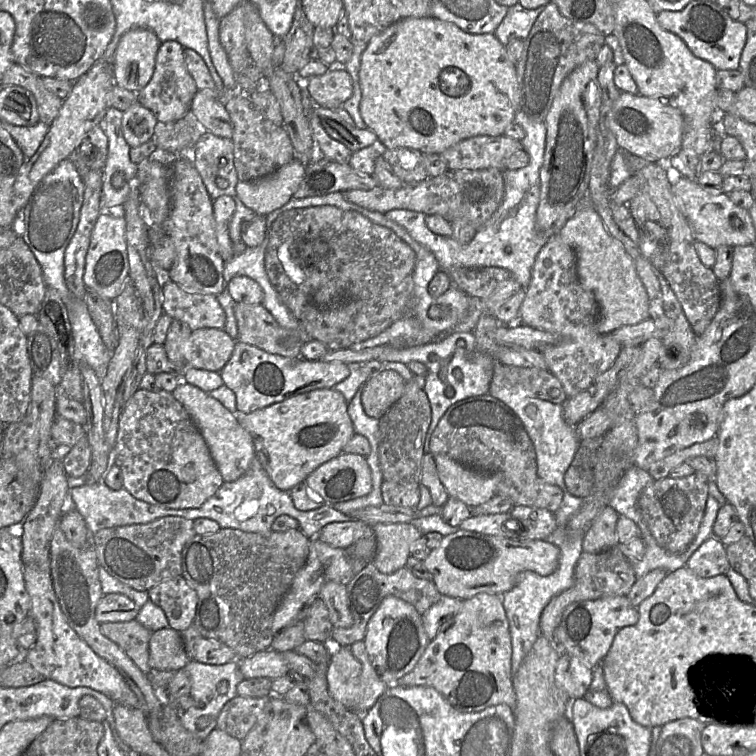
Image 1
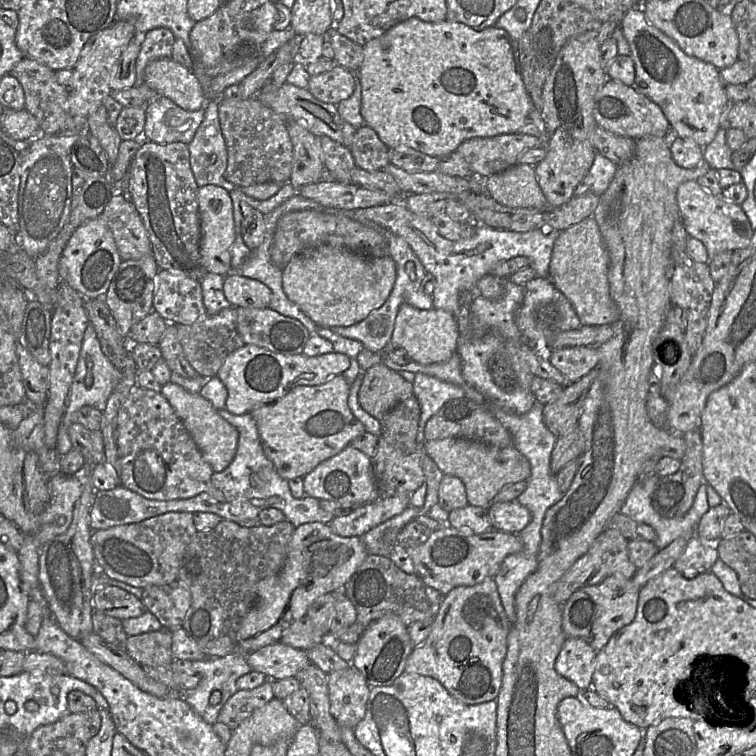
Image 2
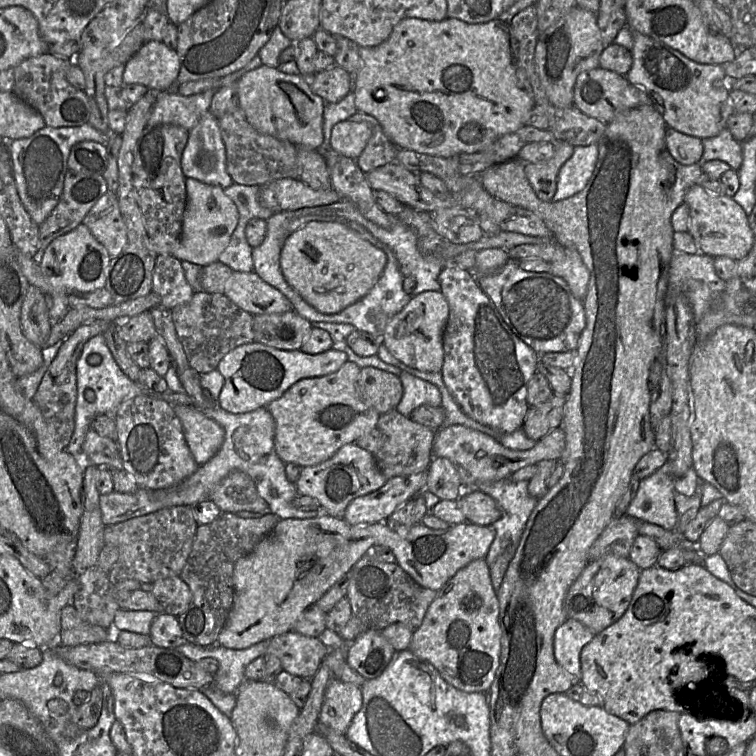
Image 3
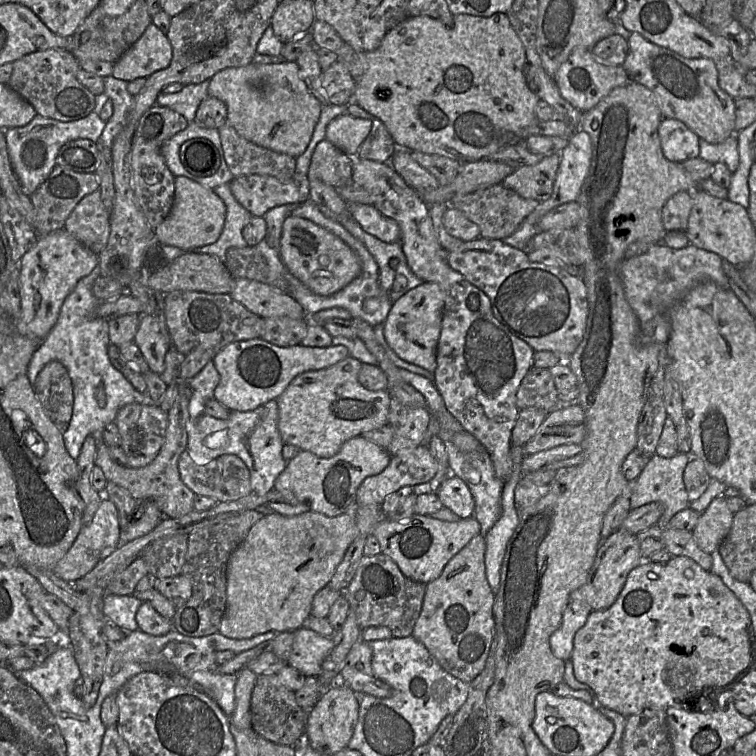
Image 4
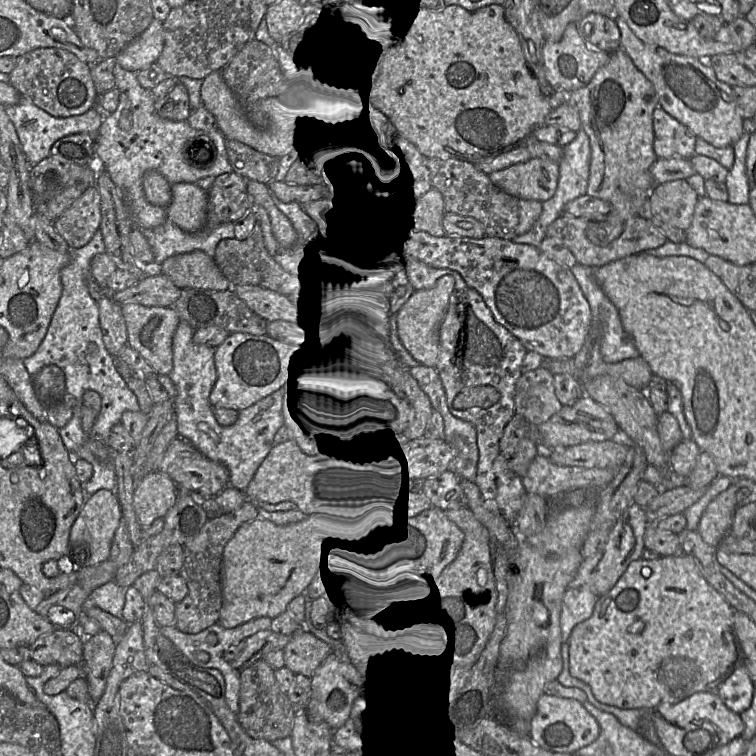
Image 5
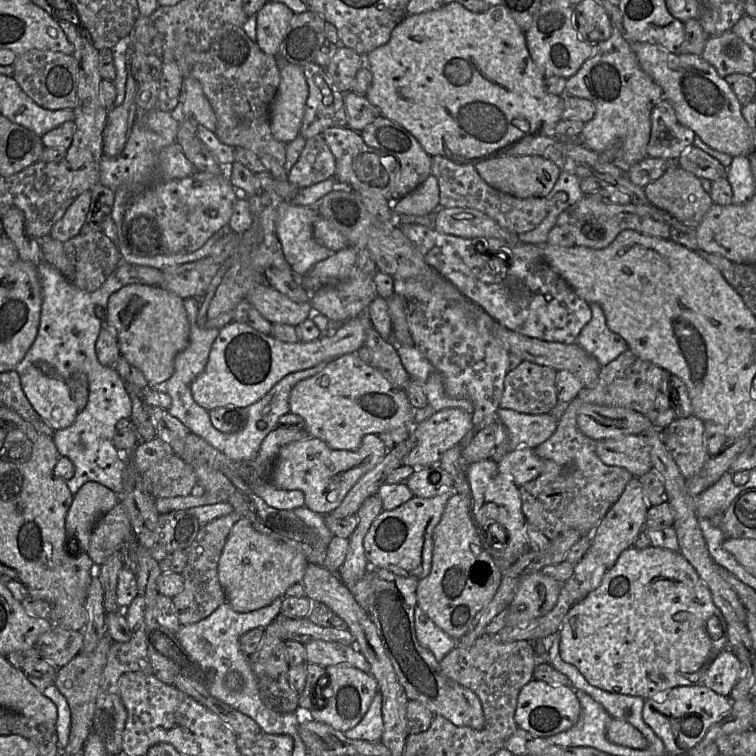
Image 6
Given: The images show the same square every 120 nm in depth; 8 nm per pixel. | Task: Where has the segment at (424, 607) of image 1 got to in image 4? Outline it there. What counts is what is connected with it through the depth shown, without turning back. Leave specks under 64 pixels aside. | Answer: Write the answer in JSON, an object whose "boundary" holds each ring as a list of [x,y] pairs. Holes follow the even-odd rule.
{"boundary":[[[381,553],[362,557],[344,595],[361,631],[369,627],[387,627],[393,638],[405,638],[413,633],[425,591],[424,584],[407,578],[392,559]]]}

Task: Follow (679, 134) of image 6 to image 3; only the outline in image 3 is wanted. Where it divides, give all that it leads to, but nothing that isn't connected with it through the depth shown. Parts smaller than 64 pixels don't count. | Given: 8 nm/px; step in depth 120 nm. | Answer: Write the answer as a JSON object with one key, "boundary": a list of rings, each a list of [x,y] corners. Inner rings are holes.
{"boundary":[[[667,127],[665,143],[671,156],[680,164],[693,165],[703,162],[702,139]]]}

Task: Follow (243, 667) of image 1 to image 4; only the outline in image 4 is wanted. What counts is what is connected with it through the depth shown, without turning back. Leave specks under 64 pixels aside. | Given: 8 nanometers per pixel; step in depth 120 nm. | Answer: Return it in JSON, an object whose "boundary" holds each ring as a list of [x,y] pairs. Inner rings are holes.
{"boundary":[[[302,627],[294,632],[287,665],[306,677],[318,677],[322,670],[322,663],[332,648],[333,637],[324,637],[311,629]]]}

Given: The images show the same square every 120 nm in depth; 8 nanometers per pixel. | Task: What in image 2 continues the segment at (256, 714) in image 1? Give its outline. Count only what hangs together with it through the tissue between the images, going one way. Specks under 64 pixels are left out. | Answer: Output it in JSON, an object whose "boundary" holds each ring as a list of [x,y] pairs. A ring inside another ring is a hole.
{"boundary":[[[267,679],[262,685],[254,689],[238,690],[220,710],[217,722],[234,730],[254,710],[264,706],[274,698],[273,681]]]}

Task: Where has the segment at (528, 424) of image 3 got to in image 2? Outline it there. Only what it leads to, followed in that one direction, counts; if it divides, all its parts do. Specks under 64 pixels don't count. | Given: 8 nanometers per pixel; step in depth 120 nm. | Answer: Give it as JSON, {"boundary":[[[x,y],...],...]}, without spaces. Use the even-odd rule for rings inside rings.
{"boundary":[[[593,369],[576,382],[567,383],[555,400],[544,405],[544,423],[557,438],[577,427],[584,400],[595,376]]]}

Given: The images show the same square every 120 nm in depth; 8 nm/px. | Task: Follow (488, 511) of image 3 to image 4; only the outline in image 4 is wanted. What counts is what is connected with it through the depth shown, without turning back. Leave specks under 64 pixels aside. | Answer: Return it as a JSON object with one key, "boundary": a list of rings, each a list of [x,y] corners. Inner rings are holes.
{"boundary":[[[449,474],[435,485],[434,492],[445,508],[462,519],[473,518],[475,501],[469,487],[457,476]]]}

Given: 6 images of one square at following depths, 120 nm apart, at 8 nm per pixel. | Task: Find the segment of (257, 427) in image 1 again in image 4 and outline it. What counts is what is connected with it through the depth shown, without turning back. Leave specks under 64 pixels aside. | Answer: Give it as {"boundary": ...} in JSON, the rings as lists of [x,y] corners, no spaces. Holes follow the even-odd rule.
{"boundary":[[[349,355],[328,368],[299,374],[290,382],[277,398],[278,429],[284,444],[312,452],[320,458],[330,458],[349,439],[387,425],[390,394],[387,390],[372,391],[363,387],[358,380],[361,365],[358,359]]]}

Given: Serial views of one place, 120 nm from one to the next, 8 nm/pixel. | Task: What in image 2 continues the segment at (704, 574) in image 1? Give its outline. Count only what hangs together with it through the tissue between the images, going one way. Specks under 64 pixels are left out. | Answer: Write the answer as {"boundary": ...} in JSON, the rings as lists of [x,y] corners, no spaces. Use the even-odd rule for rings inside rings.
{"boundary":[[[692,537],[673,568],[682,573],[685,578],[694,578],[705,572],[710,572],[719,559],[714,542],[705,542],[699,537]]]}

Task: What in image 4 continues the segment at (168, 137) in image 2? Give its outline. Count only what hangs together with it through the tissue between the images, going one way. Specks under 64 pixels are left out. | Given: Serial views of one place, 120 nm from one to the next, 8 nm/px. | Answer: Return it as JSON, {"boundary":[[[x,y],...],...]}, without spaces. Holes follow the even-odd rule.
{"boundary":[[[209,80],[199,84],[185,85],[180,92],[173,94],[161,93],[156,104],[167,107],[184,116],[188,123],[194,122],[197,109],[208,97]]]}

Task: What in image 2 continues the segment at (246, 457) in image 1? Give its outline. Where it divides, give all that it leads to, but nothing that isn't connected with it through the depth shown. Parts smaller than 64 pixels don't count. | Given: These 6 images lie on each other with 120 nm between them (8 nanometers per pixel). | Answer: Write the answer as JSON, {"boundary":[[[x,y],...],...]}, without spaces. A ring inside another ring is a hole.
{"boundary":[[[169,382],[163,385],[161,394],[168,400],[213,471],[221,472],[227,468],[236,454],[239,438],[237,429],[222,418],[211,402],[200,393],[191,393],[180,385]]]}

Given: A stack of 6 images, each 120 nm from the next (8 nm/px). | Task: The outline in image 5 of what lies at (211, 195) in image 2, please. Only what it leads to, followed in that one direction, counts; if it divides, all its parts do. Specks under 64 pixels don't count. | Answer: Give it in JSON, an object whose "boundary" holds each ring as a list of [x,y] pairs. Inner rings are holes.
{"boundary":[[[180,182],[171,185],[171,193],[171,203],[165,208],[167,220],[189,233],[201,231],[207,220],[207,192],[196,184]]]}

